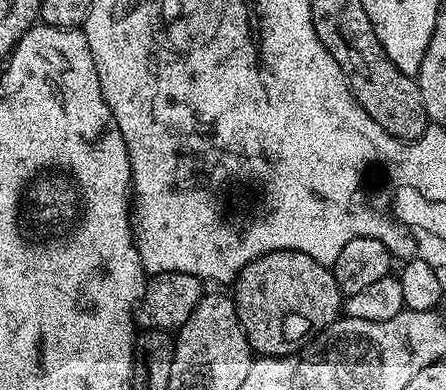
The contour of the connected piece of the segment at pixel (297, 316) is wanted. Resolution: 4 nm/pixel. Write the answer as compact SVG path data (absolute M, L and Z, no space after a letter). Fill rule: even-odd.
M274 251L273 253L262 255L258 259L254 259L238 274L234 282L234 288L236 288L236 293L234 292L236 314L240 320L242 331L248 340L248 346L252 349L253 354L262 357L290 357L294 353L299 353L309 341L319 337L320 332L322 332L327 325L334 324L342 313L342 294L338 283L334 279L331 268L322 263L318 263L314 259L310 259L310 255L302 255L298 251Z

